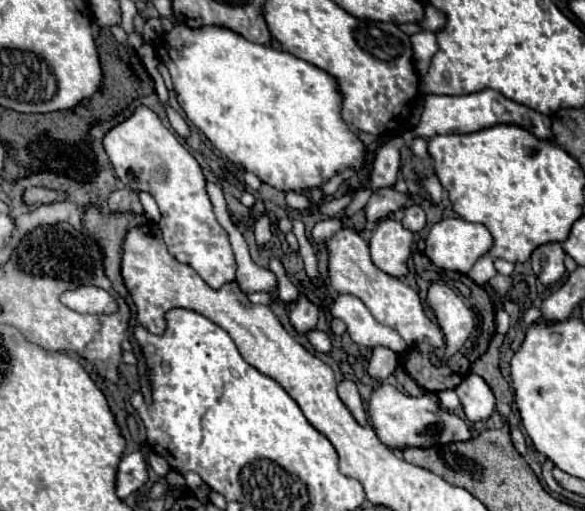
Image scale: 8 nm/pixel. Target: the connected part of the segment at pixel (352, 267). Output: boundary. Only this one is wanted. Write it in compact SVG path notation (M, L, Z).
M346 226L340 232L336 232L326 242L326 250L328 250L328 276L330 276L330 286L334 288L334 292L358 296L366 304L366 308L372 312L372 316L380 324L396 330L408 346L416 346L420 342L430 344L434 348L444 346L444 334L440 326L426 316L424 302L420 300L418 292L412 290L408 284L404 284L402 280L376 268L370 258L368 242L362 240L352 228Z

